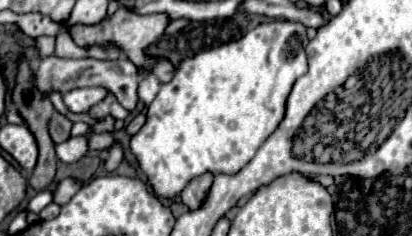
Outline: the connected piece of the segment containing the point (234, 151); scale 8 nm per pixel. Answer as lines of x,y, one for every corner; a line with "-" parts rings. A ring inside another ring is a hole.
276,20
260,24
240,40
204,50
180,64
172,82
162,84
158,96
148,106
148,120
138,134
132,136
130,148
136,154
140,168
146,172
158,196
176,196
190,178
204,172
236,174
244,168
262,142
278,128
284,118
286,96
296,78
308,70
304,48
308,46
306,26
300,22

